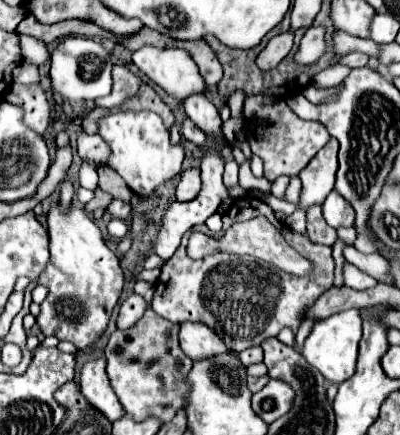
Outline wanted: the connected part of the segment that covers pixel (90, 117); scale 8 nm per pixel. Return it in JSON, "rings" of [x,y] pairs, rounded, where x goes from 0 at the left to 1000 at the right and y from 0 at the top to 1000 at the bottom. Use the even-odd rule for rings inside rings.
{"rings":[[[235,248],[230,257],[220,257],[220,262],[205,262],[205,299],[210,303],[220,303],[220,308],[230,308],[230,303],[240,303],[240,276],[250,271],[250,262],[275,262],[280,257],[280,248]]]}

